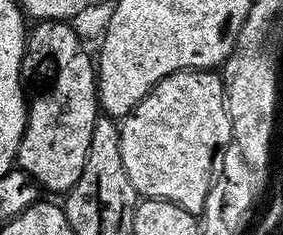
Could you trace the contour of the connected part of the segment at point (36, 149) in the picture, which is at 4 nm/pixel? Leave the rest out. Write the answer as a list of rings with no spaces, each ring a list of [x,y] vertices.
[[[37,21],[27,33],[21,71],[25,75],[37,73],[37,94],[32,94],[28,102],[29,118],[19,143],[16,168],[31,175],[44,192],[64,195],[83,175],[91,131],[95,131],[99,116],[94,58],[81,44],[72,24]]]

